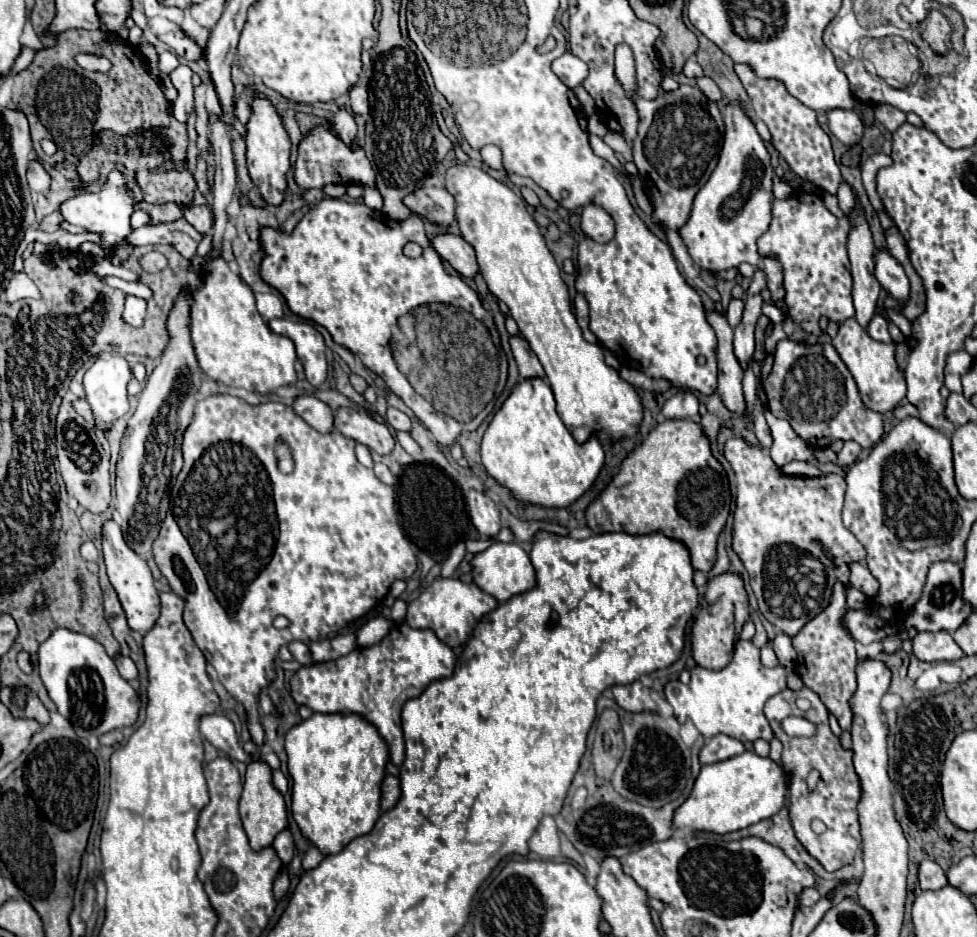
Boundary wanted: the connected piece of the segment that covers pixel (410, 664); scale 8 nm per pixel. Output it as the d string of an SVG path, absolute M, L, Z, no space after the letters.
M396 622L390 634L374 646L356 648L336 660L300 668L290 680L292 698L296 704L304 704L318 714L362 716L376 726L388 746L390 762L398 766L404 760L404 738L400 728L402 704L416 698L430 682L450 676L454 662L454 652L432 630L410 628L404 622Z

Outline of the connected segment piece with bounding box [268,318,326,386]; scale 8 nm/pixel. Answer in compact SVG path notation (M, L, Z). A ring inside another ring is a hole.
M276 318L268 322L270 330L290 338L296 346L298 360L304 366L306 378L312 386L320 386L326 380L326 346L322 334L308 322Z

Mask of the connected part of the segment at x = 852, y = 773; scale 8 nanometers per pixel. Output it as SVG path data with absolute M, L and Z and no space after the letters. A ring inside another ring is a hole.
M786 688L784 692L772 696L766 702L764 714L774 730L774 736L782 742L784 750L782 750L782 768L788 776L788 810L790 810L790 822L794 828L796 838L800 840L800 844L808 850L808 854L812 858L816 858L824 870L828 872L836 872L838 868L852 864L862 840L860 840L860 826L858 826L858 812L856 812L856 804L860 802L860 778L856 776L856 770L852 768L852 750L842 748L840 738L832 734L830 726L828 726L828 716L826 716L826 708L820 702L820 698L810 690L810 688L802 688L798 692ZM796 698L808 698L812 708L804 714L798 712L794 708ZM788 716L806 716L810 722L814 722L816 726L816 734L810 738L802 738L802 736L788 736L782 730L782 720ZM810 770L818 770L820 772L820 780L816 784L814 790L808 788L806 776L810 774ZM818 818L826 824L826 832L824 834L816 834L810 824L812 820Z

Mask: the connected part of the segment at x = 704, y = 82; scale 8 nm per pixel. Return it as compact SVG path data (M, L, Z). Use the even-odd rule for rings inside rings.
M700 76L700 78L696 78L696 86L698 86L712 102L720 102L720 100L722 100L722 92L720 92L718 84L716 84L712 78Z

